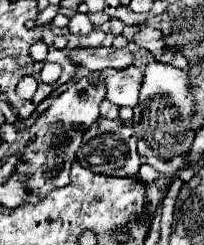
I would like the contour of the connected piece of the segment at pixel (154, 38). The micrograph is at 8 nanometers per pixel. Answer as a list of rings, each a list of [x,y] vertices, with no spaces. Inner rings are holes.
[[[141,26],[141,30],[133,36],[133,42],[137,46],[143,46],[147,48],[149,52],[153,52],[161,62],[167,62],[167,64],[173,64],[181,70],[187,70],[187,60],[181,56],[173,56],[169,52],[165,52],[165,42],[161,40],[161,32],[155,30],[155,28],[149,28],[149,26]]]

